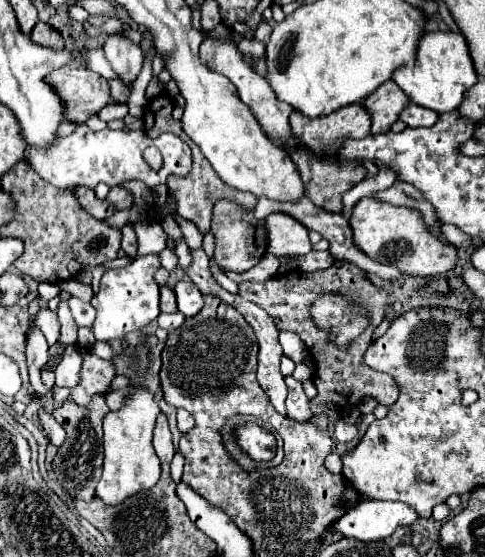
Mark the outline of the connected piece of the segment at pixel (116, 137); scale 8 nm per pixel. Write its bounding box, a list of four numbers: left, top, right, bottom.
[27,125,165,189]

